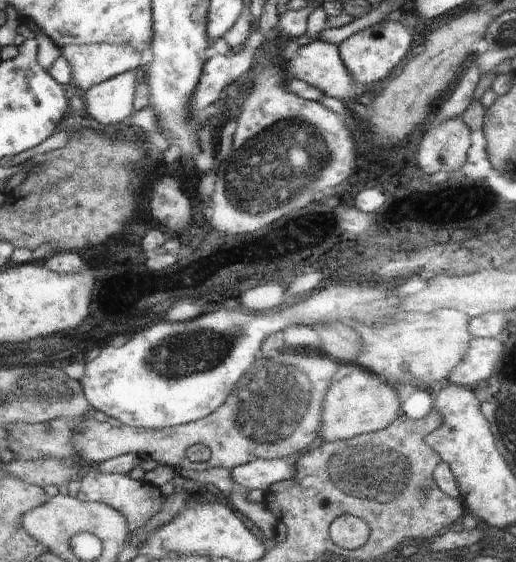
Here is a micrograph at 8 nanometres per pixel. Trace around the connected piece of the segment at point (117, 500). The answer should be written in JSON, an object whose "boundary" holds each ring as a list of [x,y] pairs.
{"boundary":[[[95,470],[87,472],[81,480],[81,488],[76,495],[81,501],[97,501],[112,506],[120,511],[127,519],[129,530],[132,533],[161,510],[162,504],[167,498],[161,493],[160,487],[155,487],[143,481],[136,481],[129,475],[118,475],[116,473],[100,473]]]}

